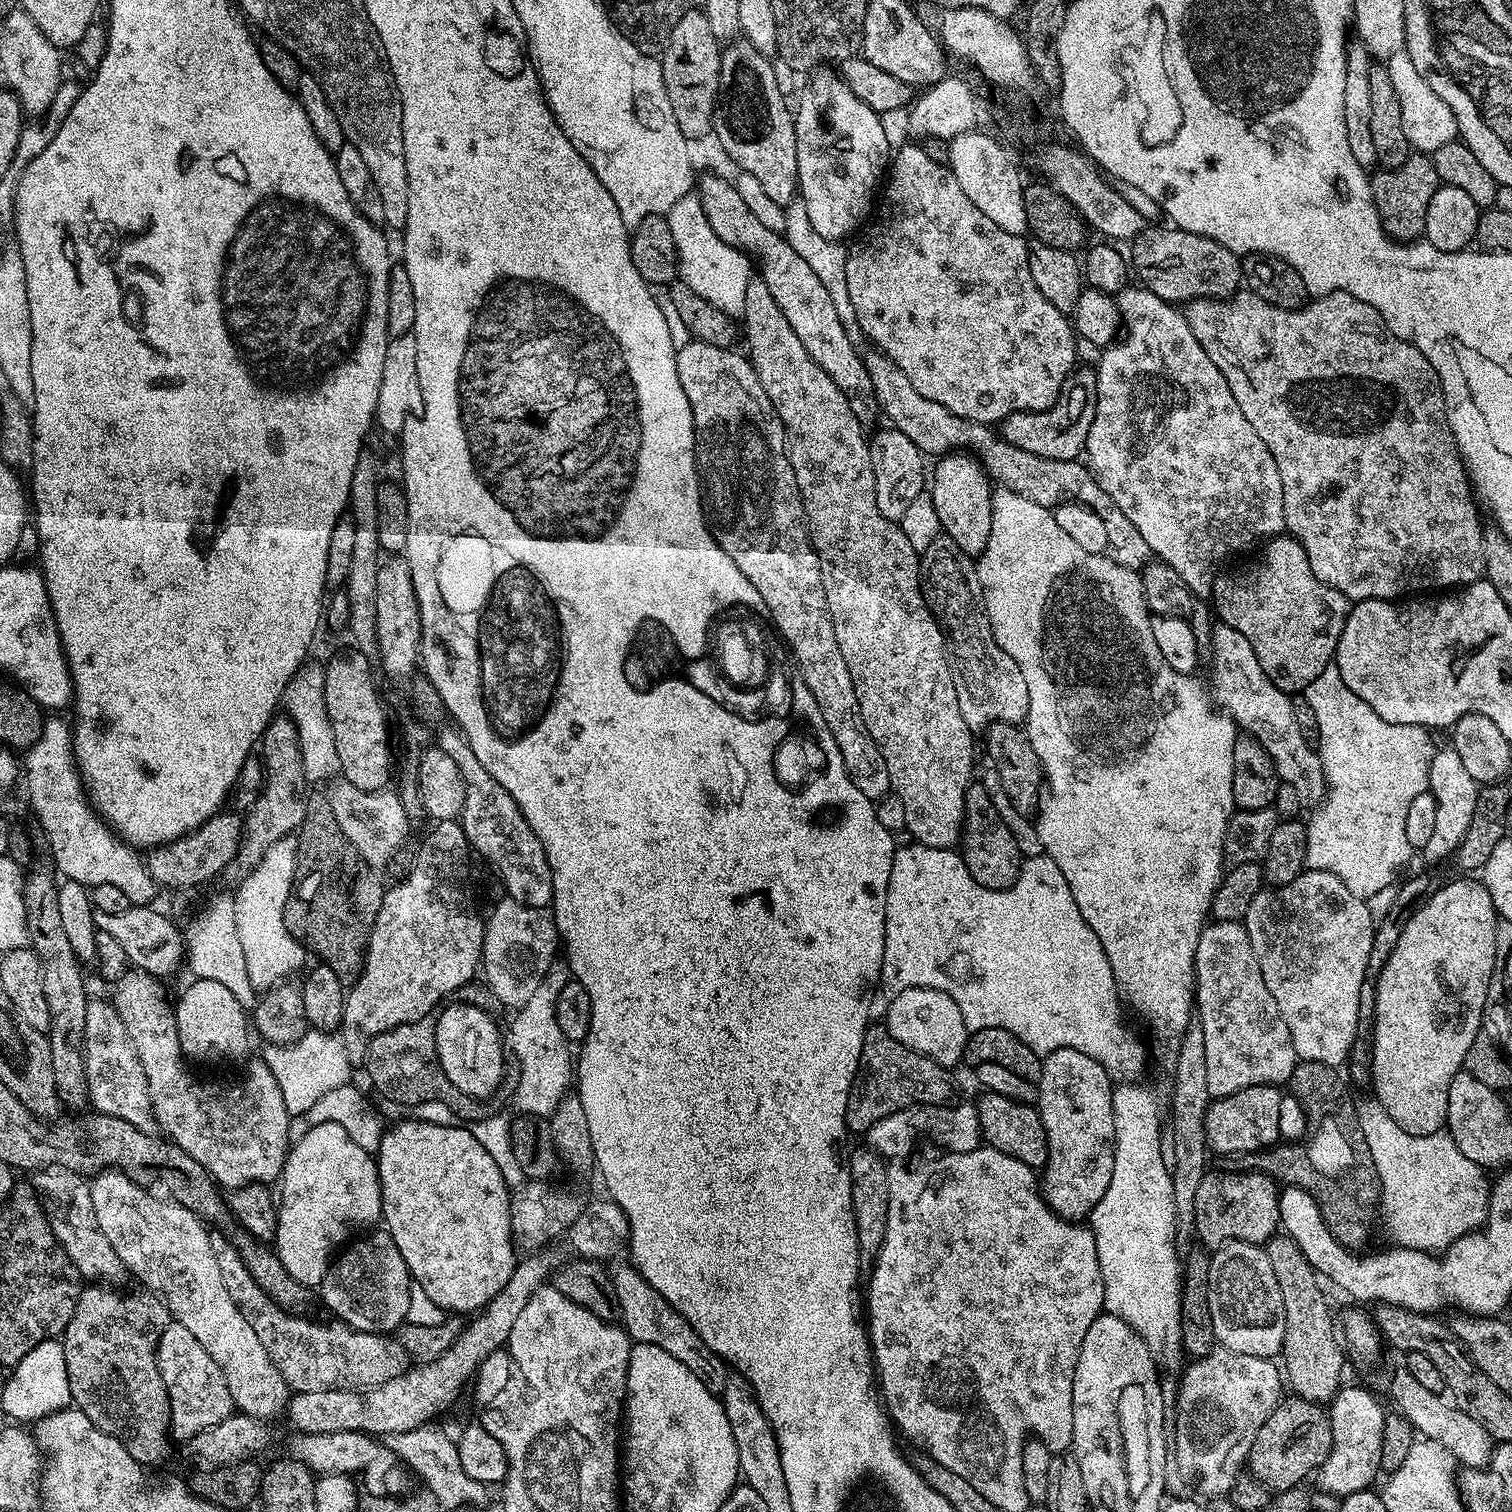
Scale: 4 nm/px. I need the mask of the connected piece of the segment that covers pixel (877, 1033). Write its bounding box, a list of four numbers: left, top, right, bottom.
[846,1023,953,1133]

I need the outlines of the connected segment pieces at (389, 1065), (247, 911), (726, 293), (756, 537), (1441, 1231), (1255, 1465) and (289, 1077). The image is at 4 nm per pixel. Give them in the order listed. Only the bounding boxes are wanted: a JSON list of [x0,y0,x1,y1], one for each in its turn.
[[362,1015,490,1121],[234,836,306,990],[666,194,754,317],[676,339,892,801],[1355,1098,1490,1254],[1246,1394,1332,1494],[262,1028,352,1115]]

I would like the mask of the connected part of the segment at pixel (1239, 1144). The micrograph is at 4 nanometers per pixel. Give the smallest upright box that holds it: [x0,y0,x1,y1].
[1205,1084,1284,1157]

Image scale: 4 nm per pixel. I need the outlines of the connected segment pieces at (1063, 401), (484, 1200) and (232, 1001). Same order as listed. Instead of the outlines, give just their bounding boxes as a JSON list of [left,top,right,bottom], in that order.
[[999,366,1098,460],[374,1118,518,1314],[174,979,250,1062]]

